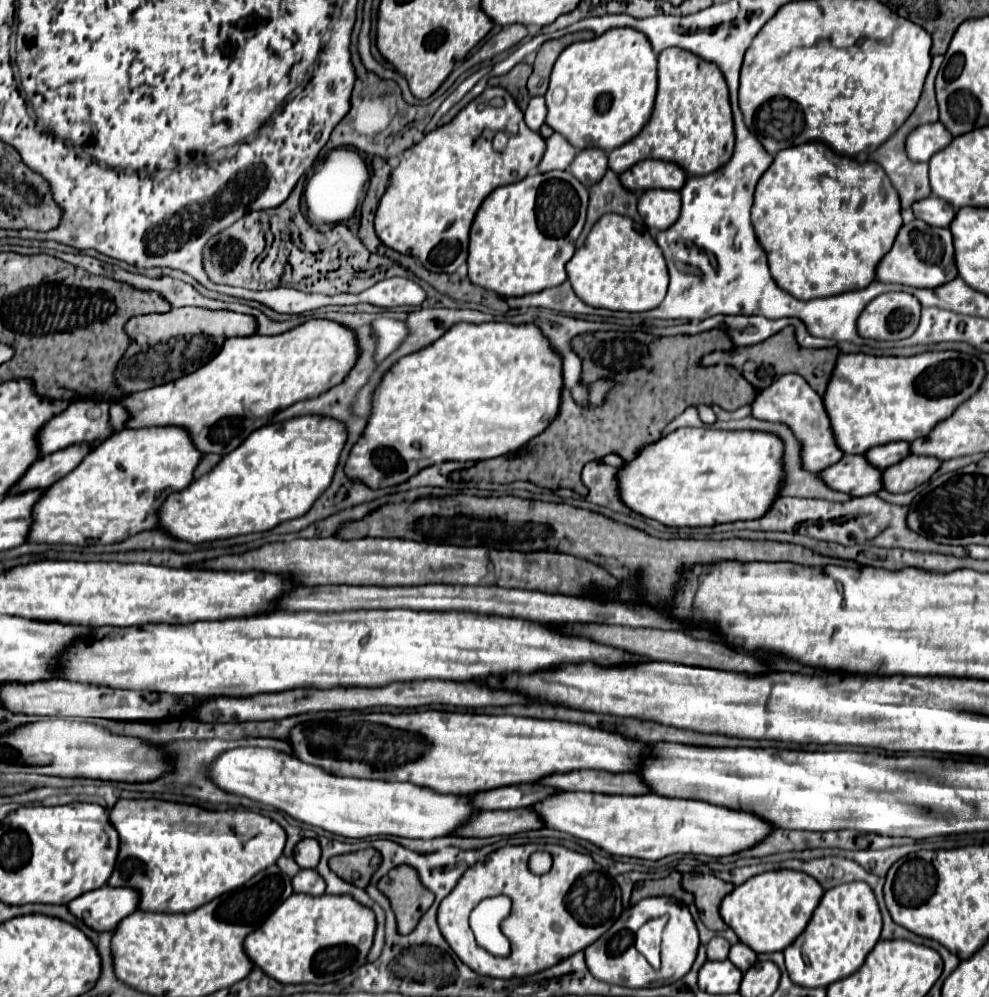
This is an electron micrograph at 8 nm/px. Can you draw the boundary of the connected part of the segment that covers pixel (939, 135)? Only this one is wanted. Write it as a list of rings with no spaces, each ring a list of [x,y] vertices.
[[[929,123],[925,127],[917,127],[913,135],[907,139],[907,155],[913,161],[929,161],[937,151],[945,149],[953,137],[945,131],[943,123]]]

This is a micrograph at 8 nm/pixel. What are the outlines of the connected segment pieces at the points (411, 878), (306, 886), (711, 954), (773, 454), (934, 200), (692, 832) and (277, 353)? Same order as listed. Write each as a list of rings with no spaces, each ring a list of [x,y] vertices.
[[[411,867],[391,869],[377,881],[377,889],[391,903],[399,935],[409,935],[435,899],[429,889],[421,887],[417,873]]]
[[[301,869],[293,879],[293,893],[305,893],[305,895],[323,895],[325,893],[325,881],[319,877],[315,869]]]
[[[713,937],[709,943],[707,943],[707,959],[709,961],[723,961],[727,959],[727,953],[729,953],[729,943],[727,939],[723,937]]]
[[[677,429],[671,431],[669,435],[661,437],[655,443],[649,443],[647,447],[641,447],[635,455],[635,459],[627,461],[623,467],[617,469],[615,481],[617,481],[617,491],[621,501],[635,513],[647,517],[647,519],[655,519],[667,527],[705,527],[705,525],[717,525],[717,523],[733,523],[733,521],[747,521],[747,519],[757,519],[761,515],[765,515],[765,511],[769,511],[769,503],[773,503],[773,499],[777,499],[781,483],[783,483],[783,463],[781,463],[781,455],[783,455],[783,443],[777,435],[771,433],[761,433],[761,431],[717,431],[717,429]]]
[[[933,195],[929,199],[923,199],[921,203],[913,205],[913,213],[917,219],[921,219],[933,227],[949,227],[949,223],[955,219],[953,205],[939,197],[933,197]]]
[[[557,793],[533,807],[545,825],[573,837],[591,841],[611,855],[639,859],[661,859],[673,853],[725,857],[755,847],[773,833],[773,825],[751,811],[717,807],[705,801],[671,799],[663,795],[601,795],[601,793]]]
[[[309,319],[303,325],[285,331],[281,335],[263,337],[263,335],[247,335],[247,337],[231,337],[225,339],[221,351],[201,367],[201,371],[193,371],[193,375],[183,375],[173,383],[165,383],[159,387],[151,387],[149,391],[139,391],[129,395],[129,399],[119,401],[127,411],[129,419],[125,423],[127,429],[139,427],[183,427],[195,449],[203,455],[217,453],[227,455],[237,449],[253,431],[267,425],[269,419],[281,411],[291,407],[297,401],[317,397],[327,389],[335,387],[343,381],[343,377],[353,369],[357,361],[359,349],[355,333],[339,323],[327,319]]]

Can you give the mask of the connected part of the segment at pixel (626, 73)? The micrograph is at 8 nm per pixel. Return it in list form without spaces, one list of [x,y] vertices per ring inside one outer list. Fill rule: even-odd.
[[[609,29],[601,37],[591,41],[573,43],[565,49],[551,73],[551,83],[545,93],[547,101],[547,125],[565,135],[577,149],[599,147],[605,153],[631,141],[651,119],[657,95],[657,55],[651,49],[647,37],[635,29]]]

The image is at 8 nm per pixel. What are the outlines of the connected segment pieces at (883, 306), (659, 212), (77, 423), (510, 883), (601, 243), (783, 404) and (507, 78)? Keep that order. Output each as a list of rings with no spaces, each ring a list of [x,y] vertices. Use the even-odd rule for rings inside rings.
[[[885,293],[873,299],[857,319],[857,331],[865,339],[901,341],[913,335],[921,305],[909,293]]]
[[[643,191],[639,197],[639,215],[651,231],[669,229],[681,209],[679,191]]]
[[[73,401],[69,407],[55,417],[51,417],[37,433],[37,447],[39,455],[45,457],[49,453],[61,451],[69,445],[81,445],[87,443],[89,447],[97,447],[103,443],[107,437],[111,437],[111,427],[109,427],[109,401]]]
[[[521,845],[521,847],[501,847],[501,849],[493,851],[489,857],[485,857],[483,861],[469,867],[463,873],[463,877],[459,879],[457,887],[441,901],[439,913],[437,913],[437,925],[439,925],[441,935],[449,943],[449,947],[473,971],[477,971],[479,975],[487,975],[487,977],[511,979],[511,977],[525,977],[525,975],[539,973],[543,969],[557,965],[563,959],[571,957],[573,953],[583,951],[585,947],[589,947],[589,943],[595,943],[615,923],[615,919],[621,915],[621,909],[623,907],[621,907],[619,885],[615,883],[613,877],[607,875],[607,871],[601,865],[593,863],[593,859],[589,855],[565,849],[561,845]],[[539,849],[545,849],[553,855],[551,871],[541,877],[533,875],[527,869],[527,857]],[[495,895],[507,895],[513,903],[509,917],[501,923],[501,930],[511,943],[511,953],[507,957],[495,957],[489,951],[485,951],[483,947],[479,947],[473,937],[473,931],[469,927],[469,913],[477,907],[477,903],[481,899],[495,897]]]
[[[605,215],[567,263],[567,279],[577,297],[591,307],[641,313],[655,309],[665,299],[669,273],[661,249],[647,229],[635,227],[631,219],[621,215]]]
[[[783,375],[767,389],[759,391],[751,403],[751,417],[759,421],[785,423],[801,445],[801,465],[805,471],[817,473],[821,471],[821,467],[829,467],[843,457],[843,453],[837,449],[837,443],[833,443],[829,419],[825,415],[821,397],[809,387],[809,383],[805,383],[805,379],[801,379],[801,375]]]
[[[519,63],[519,65],[515,65],[507,75],[491,77],[491,79],[489,79],[489,85],[497,85],[497,87],[507,89],[507,91],[513,95],[513,99],[515,99],[521,107],[525,107],[527,101],[529,101],[527,87],[525,87],[529,75],[531,75],[531,65]]]

